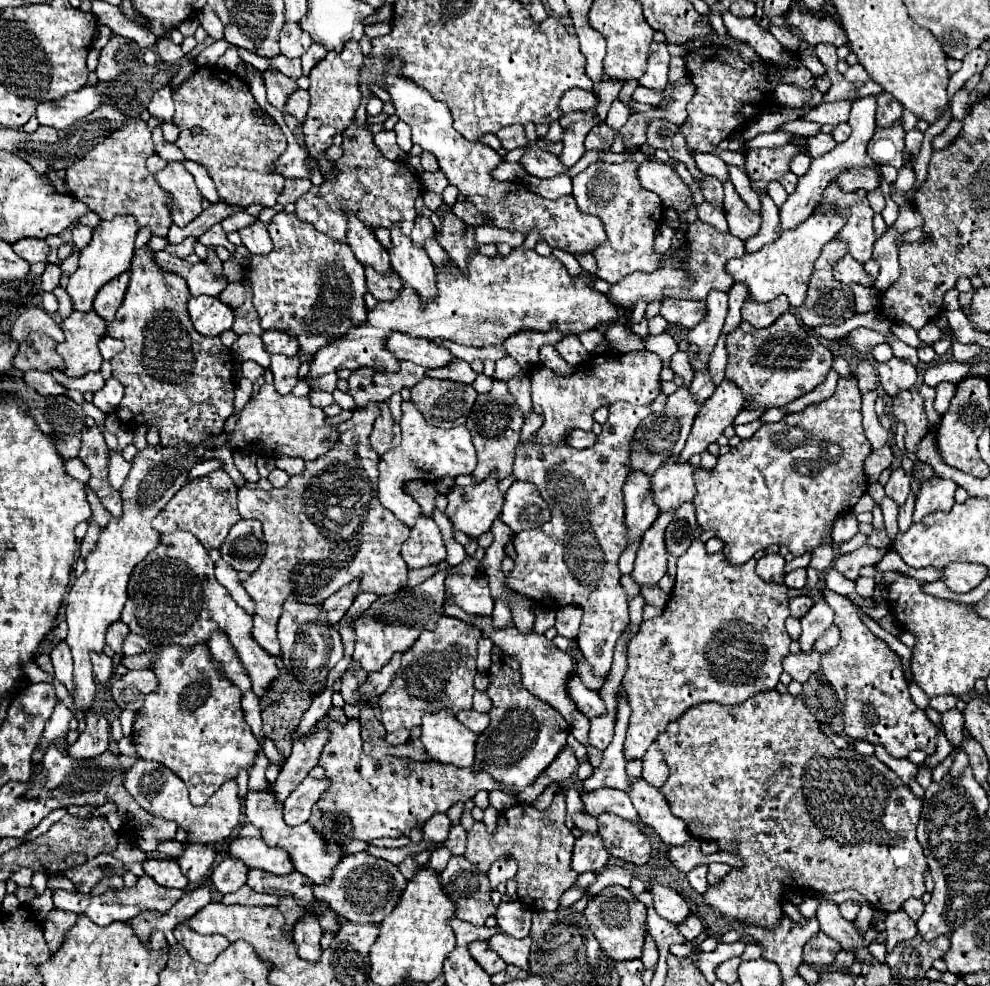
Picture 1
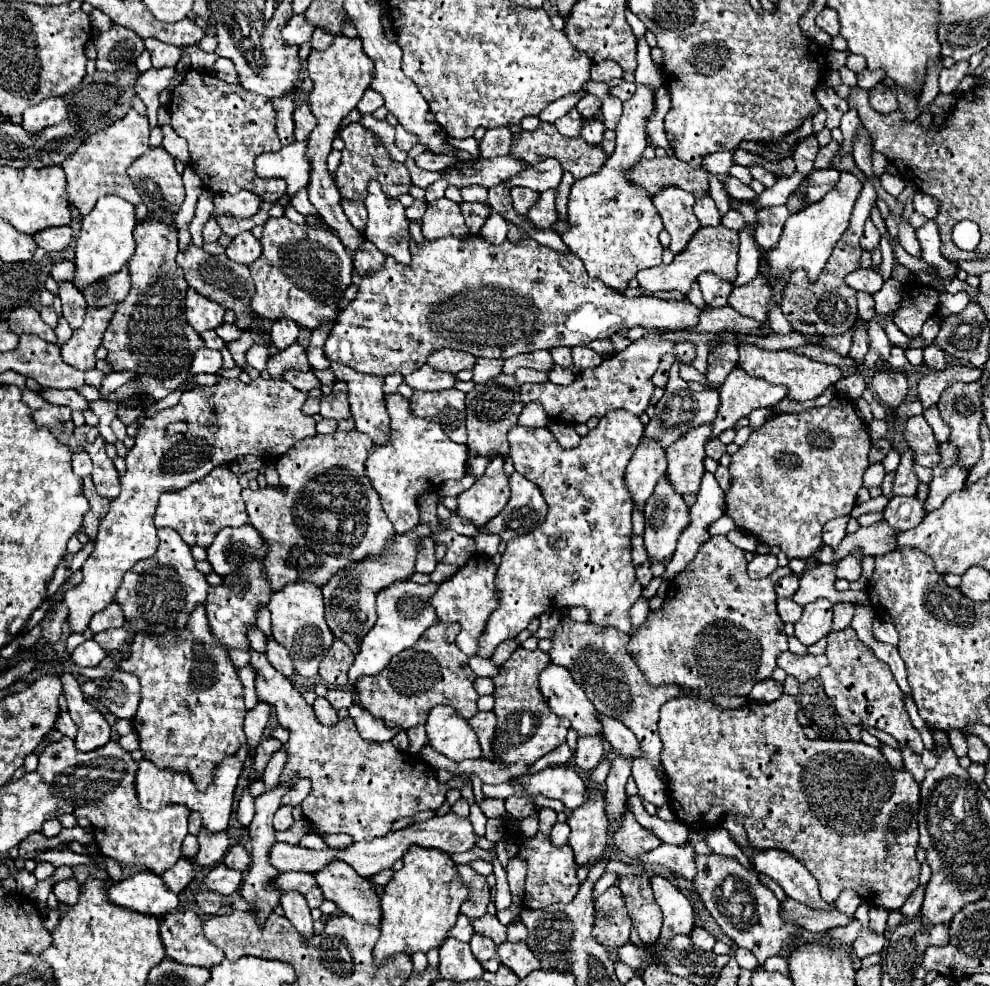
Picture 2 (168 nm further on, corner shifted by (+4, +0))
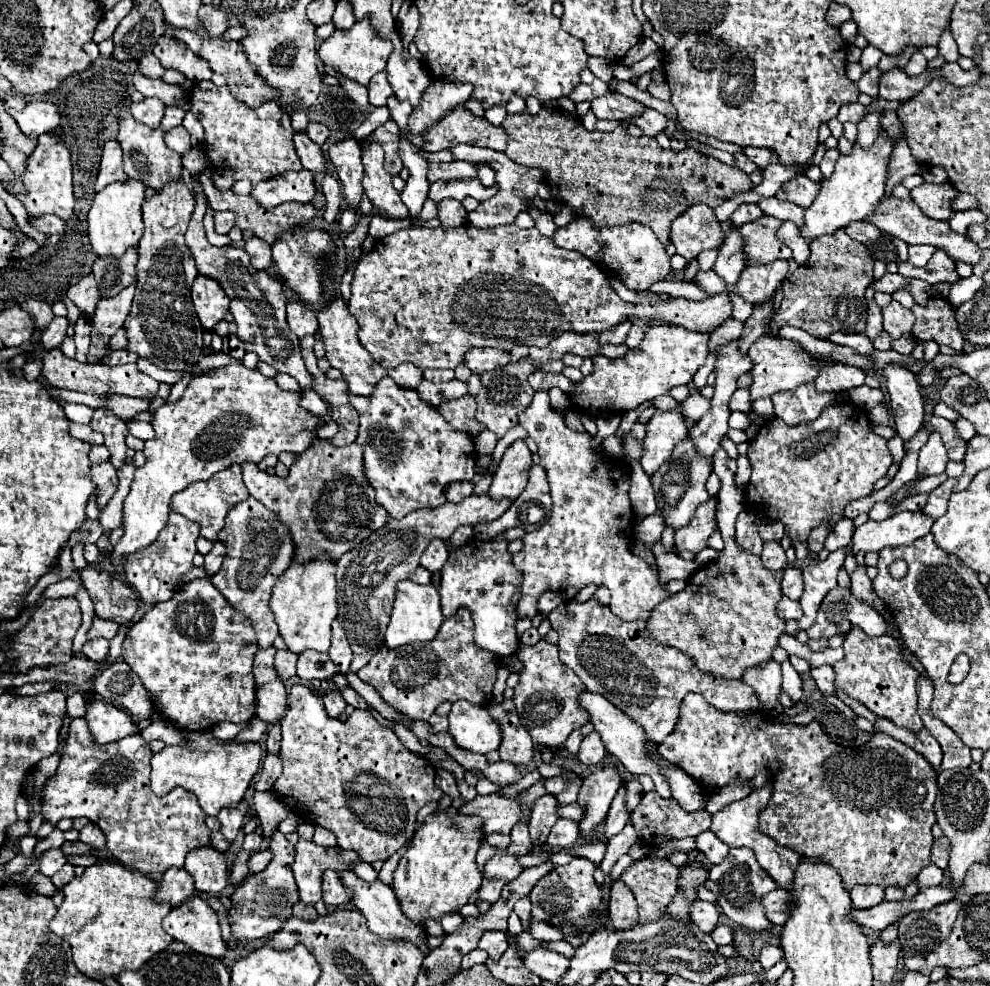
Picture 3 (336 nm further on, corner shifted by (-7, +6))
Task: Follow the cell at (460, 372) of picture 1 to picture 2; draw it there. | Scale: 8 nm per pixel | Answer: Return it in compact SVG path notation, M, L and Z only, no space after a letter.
M424 364L424 368L418 368L416 372L404 376L404 382L414 388L414 390L446 390L446 388L452 388L456 378L450 374L450 372L440 372L440 370L434 370L432 366Z

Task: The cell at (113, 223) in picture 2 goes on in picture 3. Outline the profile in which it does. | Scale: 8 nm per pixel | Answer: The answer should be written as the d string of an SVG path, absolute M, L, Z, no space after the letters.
M127 180L109 184L101 192L95 194L93 206L87 214L87 234L93 252L99 258L119 258L127 252L127 248L135 248L143 236L143 218L141 218L141 204L145 200L145 184L139 180Z

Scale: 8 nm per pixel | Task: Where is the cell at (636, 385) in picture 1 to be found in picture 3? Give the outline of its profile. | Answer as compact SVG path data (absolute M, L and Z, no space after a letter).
M657 324L651 326L641 344L629 350L623 358L611 360L605 356L597 356L593 360L593 374L585 376L577 384L569 382L563 374L549 374L543 370L535 370L535 374L529 376L529 384L533 390L549 390L553 386L561 388L569 396L571 408L575 408L579 414L589 414L593 418L605 412L623 414L637 408L645 400L667 394L673 386L689 384L693 374L705 364L707 340L709 334L691 332L683 326L673 324Z

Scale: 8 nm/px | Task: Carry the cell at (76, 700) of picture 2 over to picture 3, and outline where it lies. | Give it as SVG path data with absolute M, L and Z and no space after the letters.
M87 702L87 724L89 730L99 744L109 744L121 740L129 734L139 734L137 724L131 720L129 714L121 712L109 702Z

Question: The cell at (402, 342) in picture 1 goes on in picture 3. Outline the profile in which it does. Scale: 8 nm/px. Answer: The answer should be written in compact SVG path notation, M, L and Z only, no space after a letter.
M471 348L465 354L463 364L475 372L487 372L487 370L495 370L499 366L505 366L509 362L509 352L503 352L499 348Z

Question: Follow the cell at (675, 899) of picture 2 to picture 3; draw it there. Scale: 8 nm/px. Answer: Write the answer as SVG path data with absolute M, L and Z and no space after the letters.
M695 900L691 904L691 922L701 932L711 932L717 926L717 920L719 920L719 912L717 912L715 904L703 902L703 900Z

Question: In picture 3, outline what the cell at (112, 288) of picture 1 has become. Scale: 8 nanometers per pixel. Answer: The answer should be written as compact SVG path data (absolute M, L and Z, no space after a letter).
M135 248L127 250L127 254L123 254L121 260L117 260L117 268L121 272L121 276L119 276L121 290L123 290L123 280L125 280L125 288L135 282L135 264L137 264L137 250Z

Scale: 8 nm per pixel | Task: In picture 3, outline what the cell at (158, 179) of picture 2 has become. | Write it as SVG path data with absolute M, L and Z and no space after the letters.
M125 110L119 114L119 120L121 120L121 126L119 126L117 140L123 148L123 164L131 180L141 180L145 186L153 190L161 190L165 184L181 180L181 172L183 172L181 156L165 144L165 132L161 128L155 128L155 130L147 128L145 124L135 122L133 116Z

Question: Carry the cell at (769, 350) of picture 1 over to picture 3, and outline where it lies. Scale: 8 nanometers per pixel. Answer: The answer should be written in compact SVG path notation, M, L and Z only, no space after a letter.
M821 362L815 388L819 392L845 392L853 386L861 386L863 382L865 372L861 368L845 366L841 362Z

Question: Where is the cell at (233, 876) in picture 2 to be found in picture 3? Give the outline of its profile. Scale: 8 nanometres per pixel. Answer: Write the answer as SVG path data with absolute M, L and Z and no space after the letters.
M261 850L261 852L251 854L251 858L247 860L247 866L249 866L251 872L259 872L269 864L269 860L271 860L271 852L269 850Z

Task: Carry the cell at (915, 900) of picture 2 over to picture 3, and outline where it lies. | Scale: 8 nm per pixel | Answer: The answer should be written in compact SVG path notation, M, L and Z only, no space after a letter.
M929 864L927 868L923 868L919 872L917 884L919 884L919 890L925 890L927 886L939 886L941 880L943 880L943 870L937 868L935 864Z

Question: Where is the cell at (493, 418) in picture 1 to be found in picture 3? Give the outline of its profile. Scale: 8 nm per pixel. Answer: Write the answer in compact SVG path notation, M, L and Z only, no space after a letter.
M521 360L521 362L513 362L513 364L507 364L507 366L481 374L483 388L477 394L477 420L481 424L485 424L487 430L491 430L497 438L503 438L513 426L517 426L519 412L531 404L531 398L535 392L531 390L527 376L535 370L537 368L531 362Z

